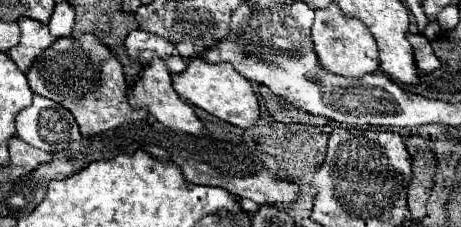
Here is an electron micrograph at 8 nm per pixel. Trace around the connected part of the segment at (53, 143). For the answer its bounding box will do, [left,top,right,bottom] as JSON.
[17,94,81,152]

